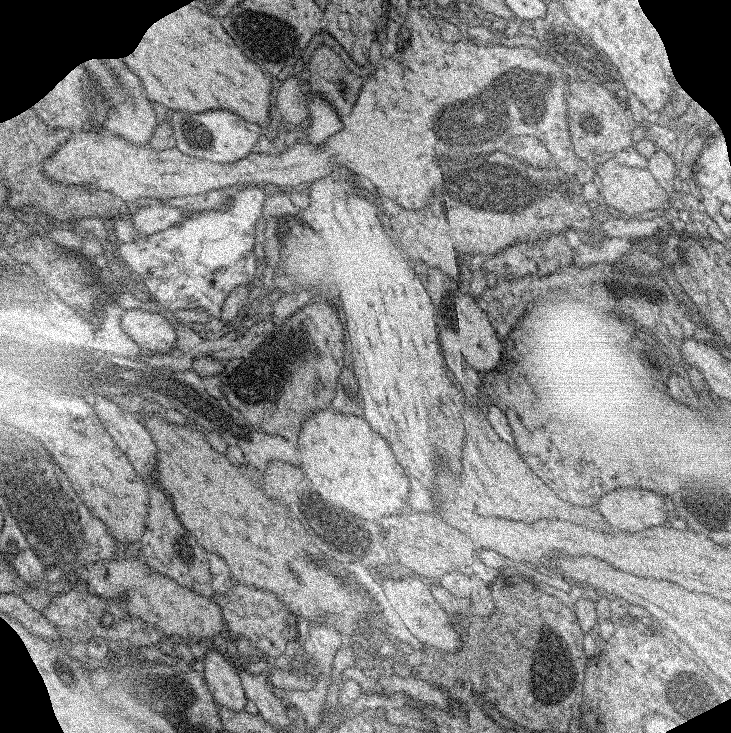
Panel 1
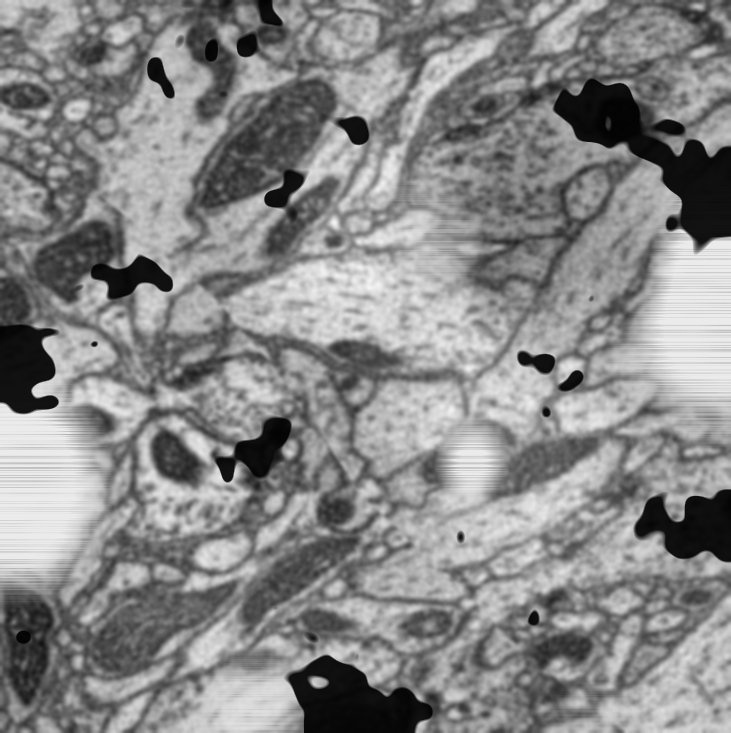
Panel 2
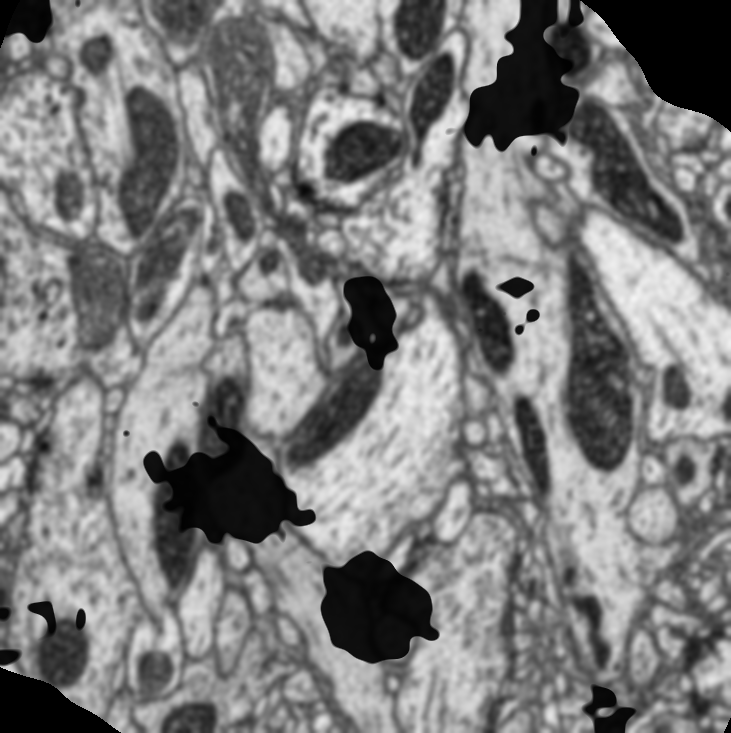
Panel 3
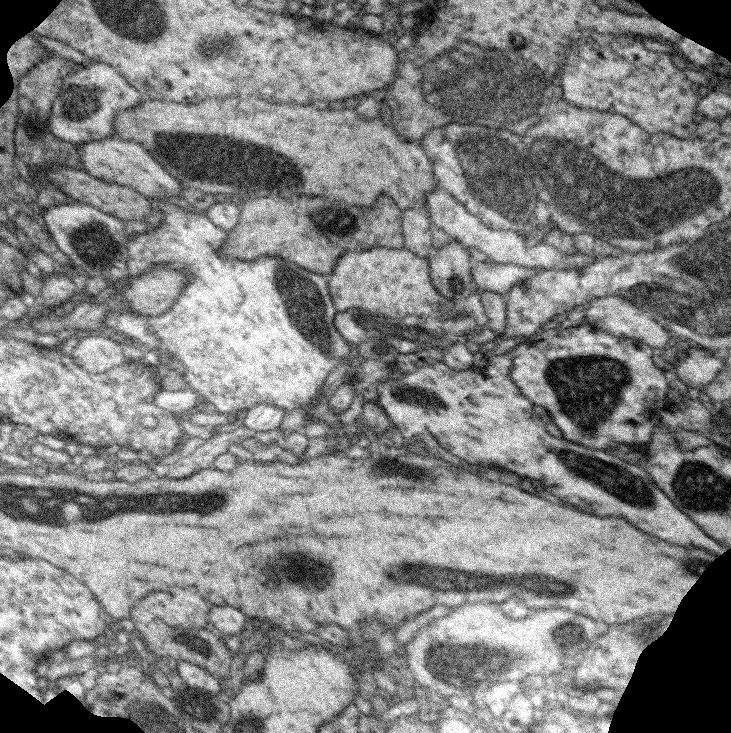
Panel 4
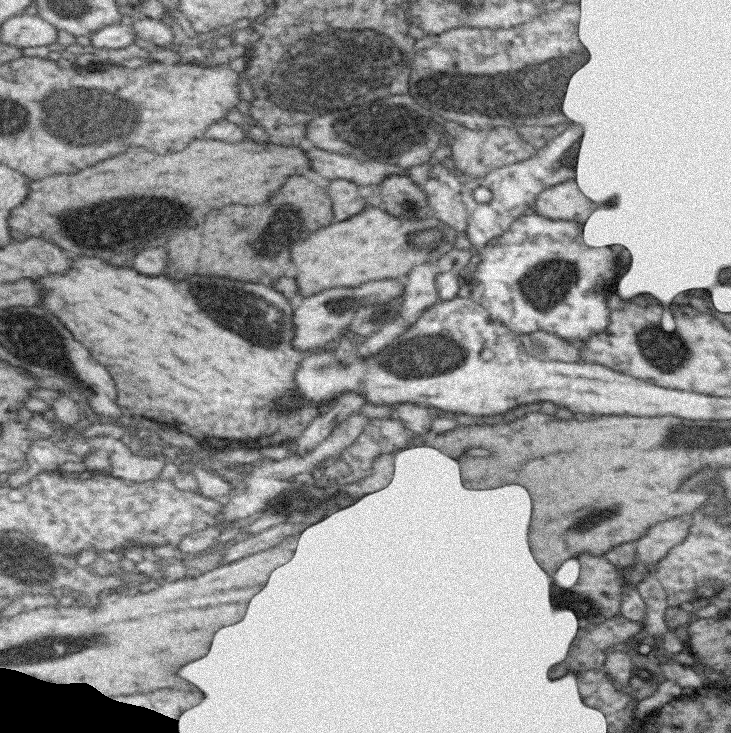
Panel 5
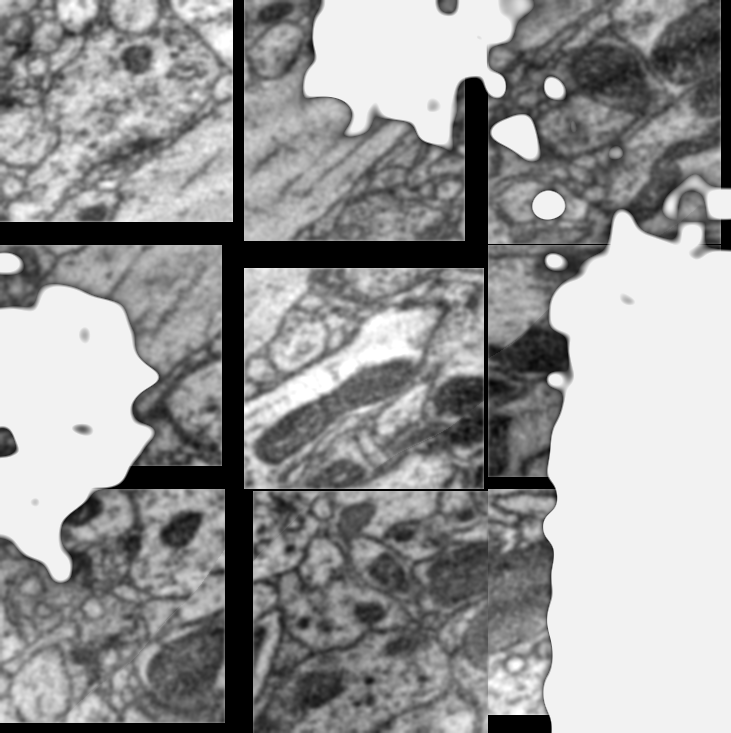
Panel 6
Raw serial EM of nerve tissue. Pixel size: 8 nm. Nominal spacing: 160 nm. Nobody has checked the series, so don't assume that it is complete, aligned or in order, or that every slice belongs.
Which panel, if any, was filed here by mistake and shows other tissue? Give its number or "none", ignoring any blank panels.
none

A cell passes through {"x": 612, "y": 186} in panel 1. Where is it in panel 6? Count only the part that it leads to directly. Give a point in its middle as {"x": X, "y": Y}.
{"x": 271, "y": 56}

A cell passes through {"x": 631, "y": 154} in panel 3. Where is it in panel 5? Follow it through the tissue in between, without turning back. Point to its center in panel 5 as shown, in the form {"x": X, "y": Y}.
{"x": 591, "y": 591}

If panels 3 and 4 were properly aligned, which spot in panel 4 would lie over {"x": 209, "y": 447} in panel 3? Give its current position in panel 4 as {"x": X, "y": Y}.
{"x": 322, "y": 212}

